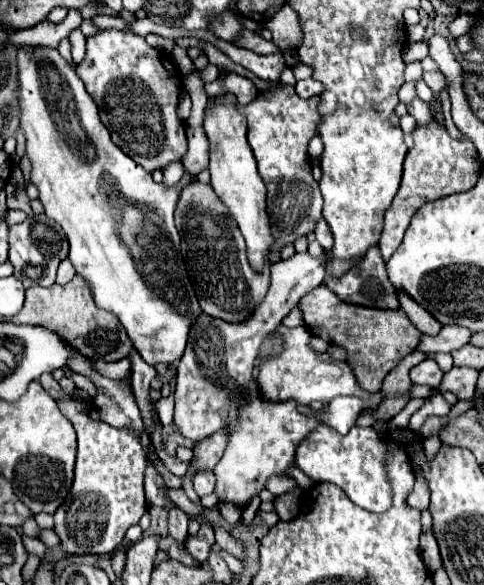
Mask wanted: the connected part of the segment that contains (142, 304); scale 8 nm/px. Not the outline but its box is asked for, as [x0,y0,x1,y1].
[18,47,202,365]

